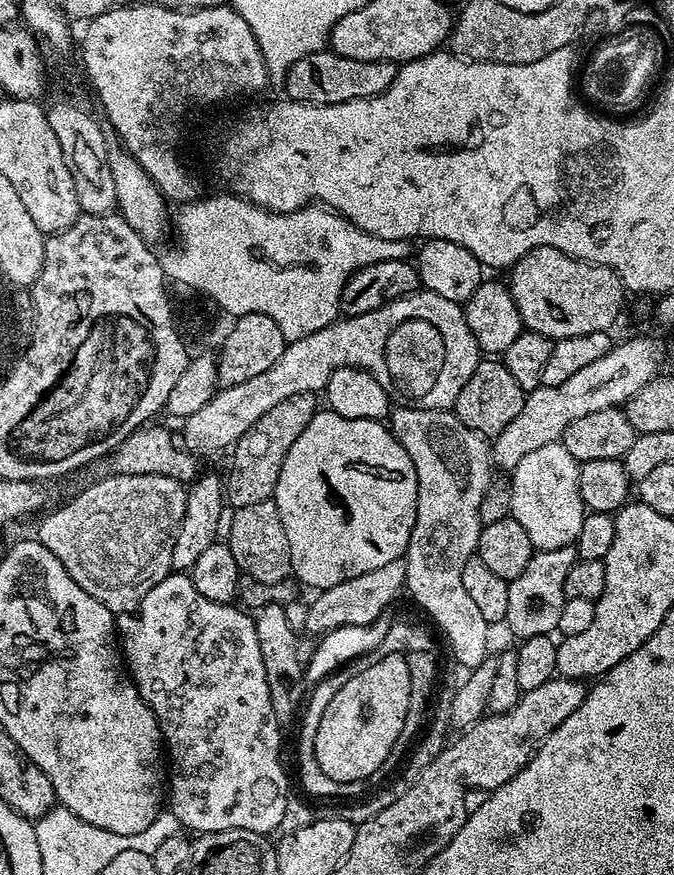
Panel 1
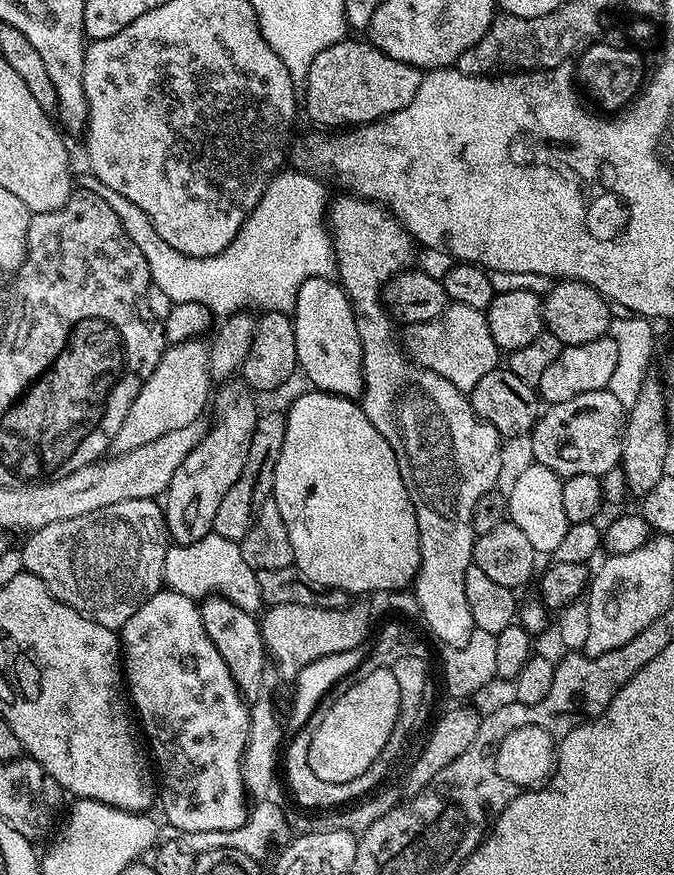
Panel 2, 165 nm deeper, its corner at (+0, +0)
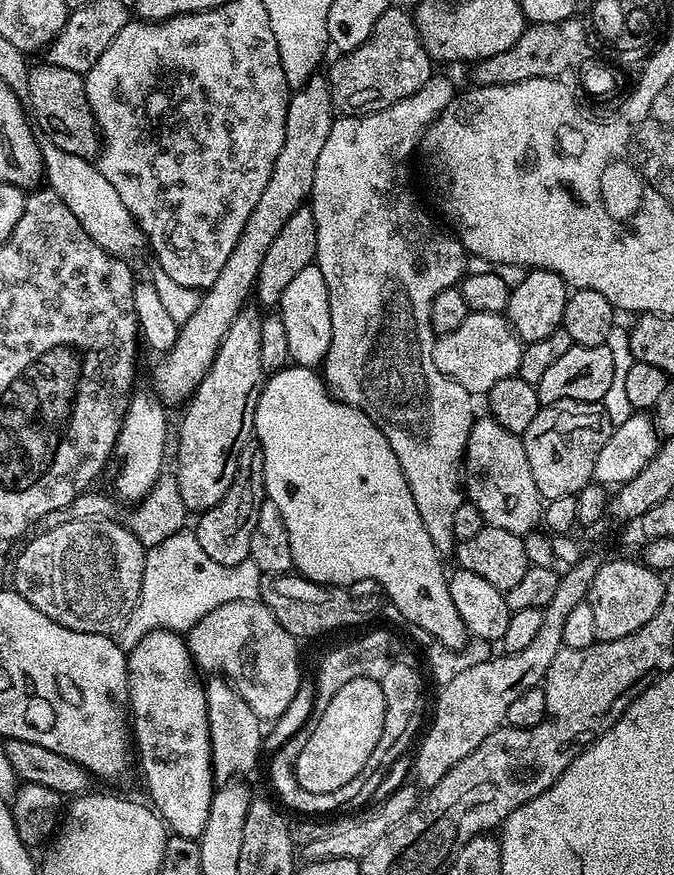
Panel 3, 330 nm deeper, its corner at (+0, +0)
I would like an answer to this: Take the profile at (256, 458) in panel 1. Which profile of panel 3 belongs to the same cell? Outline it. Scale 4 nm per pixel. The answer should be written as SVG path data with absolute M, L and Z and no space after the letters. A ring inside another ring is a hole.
M245 450L240 454L239 487L216 508L199 513L194 533L207 557L222 566L235 566L248 559L250 554L250 534L256 525L256 512L260 509L264 495L264 470L259 451Z

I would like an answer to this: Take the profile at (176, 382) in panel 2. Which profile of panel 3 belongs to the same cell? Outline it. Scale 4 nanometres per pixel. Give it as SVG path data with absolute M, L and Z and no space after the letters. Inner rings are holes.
M327 75L311 76L301 88L295 89L287 97L287 101L286 134L282 150L278 150L270 182L266 182L262 198L258 198L250 218L246 218L246 226L242 226L242 234L238 234L238 242L234 250L230 250L230 258L226 258L226 266L222 266L214 286L203 289L198 310L194 310L194 314L190 314L190 318L179 325L174 346L159 357L160 365L152 372L151 387L165 405L183 405L196 393L196 387L202 382L206 370L210 370L210 362L214 362L214 354L218 354L222 338L226 338L230 322L234 322L234 318L249 301L258 278L258 270L262 266L262 258L266 258L266 250L270 250L270 242L278 238L278 230L282 230L282 225L290 218L290 214L294 214L294 210L301 208L311 197L314 166L318 166L322 145L330 134L334 119Z

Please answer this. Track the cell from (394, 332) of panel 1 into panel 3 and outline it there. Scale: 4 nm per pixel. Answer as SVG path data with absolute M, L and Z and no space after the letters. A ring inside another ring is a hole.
M469 312L458 330L450 330L450 334L435 337L432 357L436 360L438 370L458 382L458 386L473 394L487 394L497 382L502 382L502 378L519 373L522 341L508 323L507 315Z

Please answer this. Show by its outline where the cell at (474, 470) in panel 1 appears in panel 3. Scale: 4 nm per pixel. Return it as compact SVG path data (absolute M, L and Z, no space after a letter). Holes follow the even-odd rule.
M433 74L426 82L426 86L422 86L422 90L410 94L410 98L402 98L402 102L394 102L394 106L386 106L386 110L368 112L365 116L337 115L330 126L330 134L326 137L325 144L322 145L318 166L314 166L314 186L310 197L310 207L318 230L314 263L322 270L322 278L326 278L326 290L330 302L330 330L332 331L328 353L324 355L322 379L335 399L349 404L352 408L357 408L375 422L378 430L382 430L386 442L390 442L390 450L394 450L394 454L406 474L410 494L414 494L414 506L418 506L418 514L422 514L422 526L426 526L426 534L430 534L430 542L434 542L437 552L441 554L451 553L457 543L452 527L454 526L454 510L458 510L458 506L462 502L462 461L474 419L474 413L472 413L474 396L462 386L458 386L458 382L454 382L449 376L442 374L442 370L438 370L436 360L432 357L434 333L430 326L430 306L434 302L434 298L438 298L438 294L442 294L442 290L459 285L466 272L466 267L464 268L466 253L455 235L449 234L447 231L444 233L416 205L416 200L412 197L412 188L408 185L408 159L411 158L412 151L414 153L417 151L424 131L440 117L442 110L446 110L446 106L450 106L453 99L454 91L452 92L451 82L440 74Z

